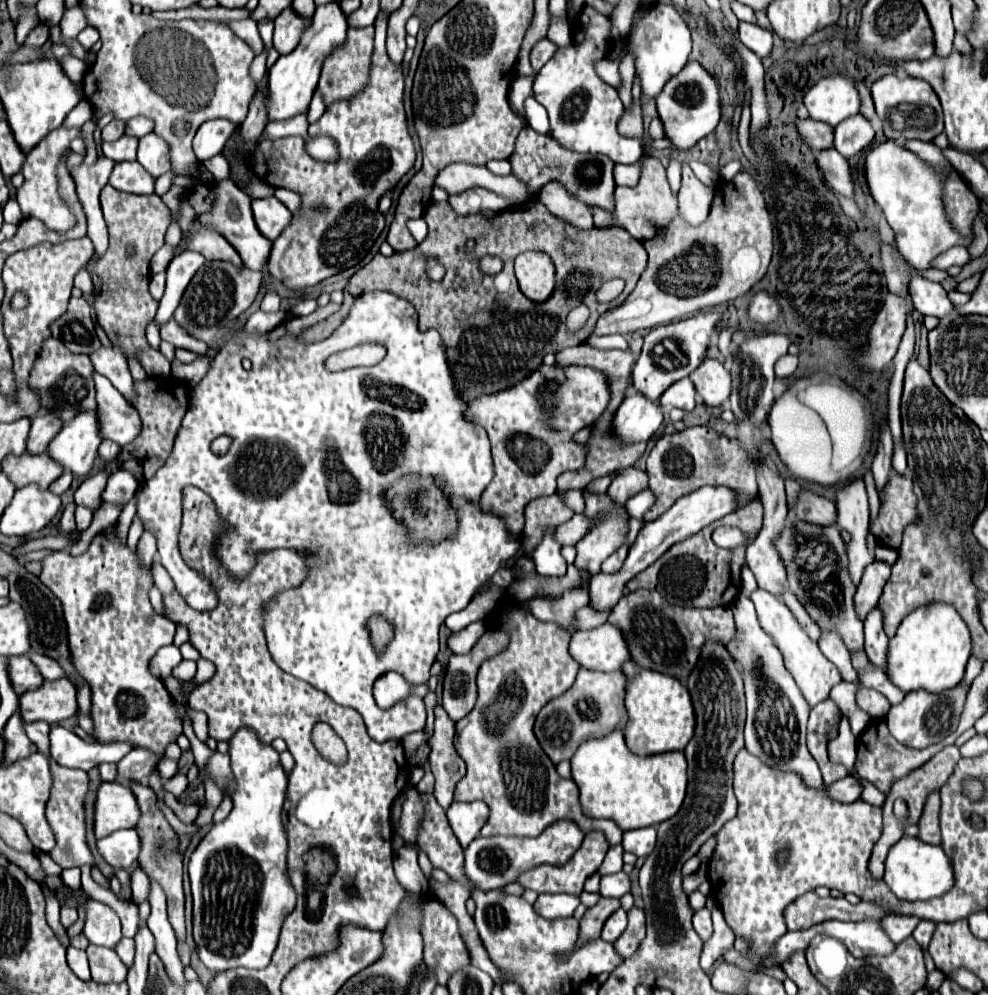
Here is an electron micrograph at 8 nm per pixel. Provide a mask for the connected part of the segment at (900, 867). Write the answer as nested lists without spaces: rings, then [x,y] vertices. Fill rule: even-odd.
[[[904,835],[890,851],[886,857],[886,873],[884,881],[888,887],[894,891],[896,897],[906,899],[906,901],[926,901],[932,897],[942,897],[948,893],[954,885],[954,873],[952,873],[952,863],[938,845],[926,845],[918,841],[916,837]]]

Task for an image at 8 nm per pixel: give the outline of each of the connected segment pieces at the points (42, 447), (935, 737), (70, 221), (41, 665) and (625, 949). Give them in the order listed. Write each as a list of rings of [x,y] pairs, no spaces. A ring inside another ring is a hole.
[[[54,413],[36,415],[32,419],[32,427],[26,439],[26,451],[30,455],[40,455],[46,451],[50,439],[62,429],[62,421]]]
[[[962,683],[954,687],[954,691],[944,691],[942,695],[930,695],[928,691],[914,691],[908,693],[902,703],[890,707],[890,713],[886,715],[886,725],[898,743],[910,749],[926,749],[928,745],[934,745],[956,731],[964,701],[966,689]]]
[[[52,131],[48,137],[44,137],[30,151],[30,155],[26,155],[24,165],[22,165],[22,175],[26,181],[16,193],[16,199],[22,207],[24,217],[38,217],[54,231],[68,231],[76,223],[74,215],[70,213],[70,209],[66,207],[66,203],[62,203],[62,199],[58,195],[58,179],[56,179],[56,165],[60,161],[60,155],[68,149],[68,145],[74,137],[78,137],[76,131]]]
[[[28,651],[28,657],[30,657],[30,661],[38,667],[40,675],[42,675],[46,681],[56,681],[56,679],[64,677],[64,675],[62,675],[62,667],[58,667],[58,663],[54,663],[54,659],[46,659],[46,655],[38,655],[38,653],[34,653],[34,651]]]
[[[632,907],[630,911],[628,911],[628,927],[626,927],[626,931],[620,935],[620,939],[614,943],[614,947],[618,949],[618,953],[626,959],[626,957],[630,957],[636,949],[638,949],[638,945],[640,945],[640,941],[644,939],[644,911],[640,909],[640,907]]]

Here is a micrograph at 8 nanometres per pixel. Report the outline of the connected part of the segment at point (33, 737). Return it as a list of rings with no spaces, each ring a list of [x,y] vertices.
[[[34,721],[34,723],[26,723],[26,733],[30,737],[30,741],[38,747],[40,753],[44,753],[48,759],[50,759],[50,749],[48,749],[48,731],[50,731],[50,725],[44,723],[44,721]]]

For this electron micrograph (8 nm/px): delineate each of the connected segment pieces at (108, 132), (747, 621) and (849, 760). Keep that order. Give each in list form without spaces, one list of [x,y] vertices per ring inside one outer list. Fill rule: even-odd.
[[[114,119],[114,121],[110,121],[104,129],[102,129],[102,141],[116,141],[118,137],[122,137],[124,135],[124,121],[118,121],[118,119]]]
[[[740,593],[730,607],[734,611],[736,633],[726,643],[726,649],[742,665],[742,675],[744,675],[746,707],[748,707],[748,717],[744,727],[744,749],[748,749],[752,755],[762,759],[762,763],[766,763],[768,767],[774,767],[776,771],[784,773],[796,773],[800,775],[806,787],[818,789],[824,785],[824,781],[814,757],[806,747],[806,723],[810,707],[806,707],[806,701],[802,699],[802,693],[798,691],[794,679],[790,679],[790,673],[784,669],[782,657],[778,659],[776,655],[770,655],[770,651],[774,651],[772,645],[756,643],[764,641],[764,631],[762,627],[758,627],[754,603],[750,603],[750,599]]]
[[[842,717],[842,721],[840,721],[840,729],[838,729],[838,737],[830,741],[828,751],[830,751],[830,759],[836,761],[836,763],[844,763],[849,774],[851,774],[855,765],[857,743],[858,738],[852,735],[850,725],[848,725],[848,719]]]

